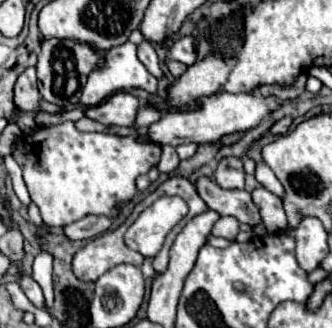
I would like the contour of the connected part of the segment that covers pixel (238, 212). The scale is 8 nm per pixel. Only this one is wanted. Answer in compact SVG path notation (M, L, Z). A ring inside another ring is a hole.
M200 177L196 183L196 191L204 199L208 209L216 211L218 215L236 217L240 223L246 223L250 227L256 227L258 223L262 223L260 209L252 201L250 193L244 189L242 191L238 191L238 189L228 191L228 189L214 185L212 179Z

